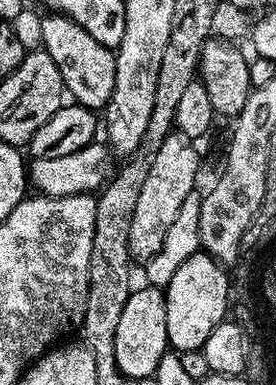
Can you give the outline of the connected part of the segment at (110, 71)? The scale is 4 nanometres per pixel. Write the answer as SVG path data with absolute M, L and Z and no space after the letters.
M47 16L42 19L42 49L53 56L53 64L57 64L57 72L61 72L66 93L71 94L76 103L88 110L102 111L115 87L115 55L112 47L103 46L81 24L66 16Z

